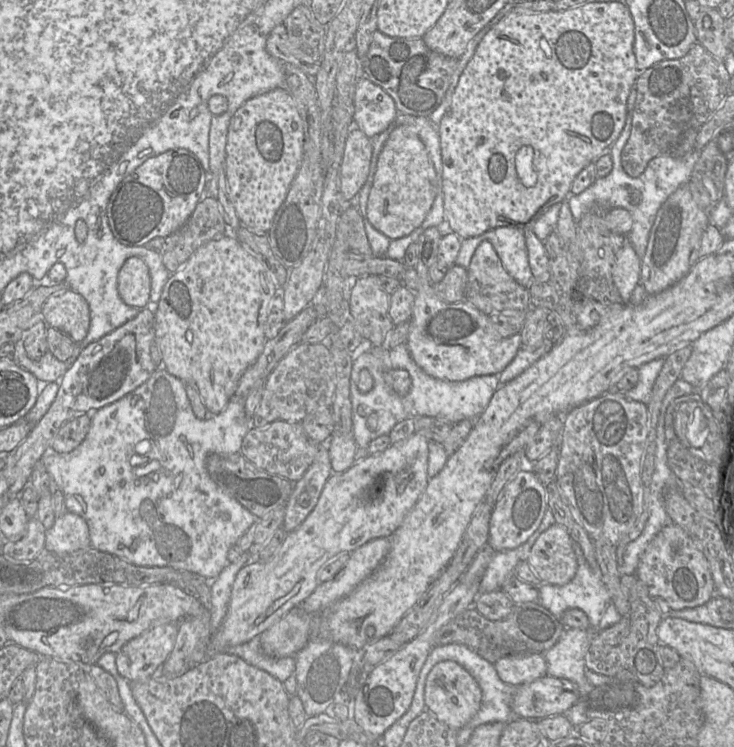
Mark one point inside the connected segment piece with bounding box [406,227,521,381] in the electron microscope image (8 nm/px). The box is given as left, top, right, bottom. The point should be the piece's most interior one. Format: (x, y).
(450, 341)

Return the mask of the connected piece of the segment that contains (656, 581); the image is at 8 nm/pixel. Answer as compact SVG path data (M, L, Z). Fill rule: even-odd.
M666 524L648 544L637 566L636 577L647 585L651 597L661 598L666 609L681 610L703 605L715 593L708 560L678 524Z

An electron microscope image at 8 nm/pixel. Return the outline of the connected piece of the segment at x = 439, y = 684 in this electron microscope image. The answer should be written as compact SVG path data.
M446 660L437 663L427 675L424 697L426 710L457 731L480 709L482 691L477 681L465 668L457 662Z

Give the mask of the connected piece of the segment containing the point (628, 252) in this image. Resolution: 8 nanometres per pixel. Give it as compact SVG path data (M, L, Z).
M626 242L616 255L612 278L625 304L630 304L632 294L640 283L641 260L629 242Z

